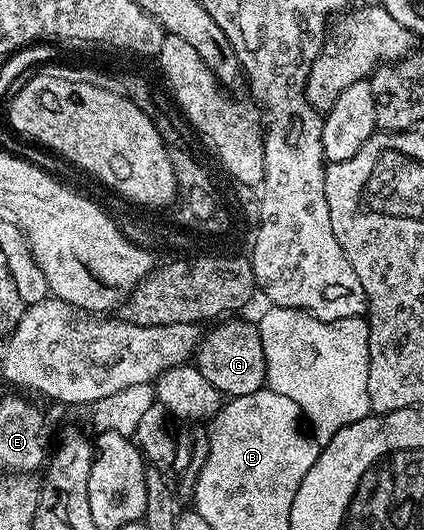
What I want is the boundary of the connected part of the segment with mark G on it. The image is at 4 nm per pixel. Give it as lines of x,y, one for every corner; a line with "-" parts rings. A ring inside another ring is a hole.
227,318
206,329
195,350
193,363
208,382
224,397
230,398
241,394
253,394
265,387
267,382
267,363
261,346
261,334
258,323
247,320

